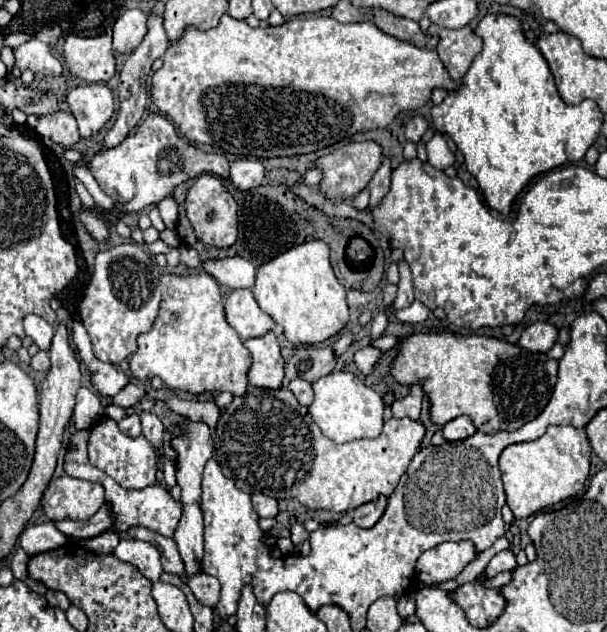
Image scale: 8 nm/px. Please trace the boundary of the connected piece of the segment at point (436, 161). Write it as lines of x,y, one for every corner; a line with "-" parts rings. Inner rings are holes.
435,134
429,142
427,142
427,154
429,154
429,164
437,170
445,170
455,162
453,152
449,150
445,138
441,134

